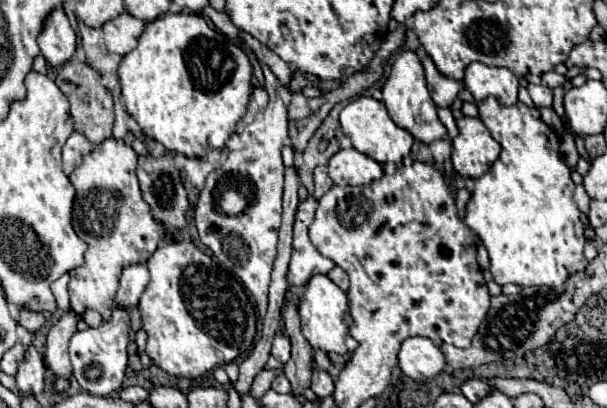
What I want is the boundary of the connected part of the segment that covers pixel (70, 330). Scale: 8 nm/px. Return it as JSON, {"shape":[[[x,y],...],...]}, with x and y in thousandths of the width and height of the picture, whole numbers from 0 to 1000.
{"shape":[[[112,760],[102,770],[102,779],[79,814],[72,882],[92,917],[92,941],[89,941],[92,961],[102,961],[112,951],[112,922],[119,917],[119,892],[115,892],[115,873],[112,873],[112,838],[122,824],[132,784],[135,784],[132,770]]]}

